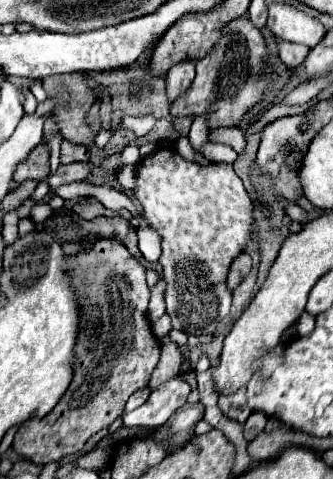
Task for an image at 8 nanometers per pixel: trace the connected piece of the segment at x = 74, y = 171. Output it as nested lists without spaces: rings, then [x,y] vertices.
[[[90,163],[60,165],[54,175],[48,175],[48,185],[54,189],[54,187],[60,187],[60,185],[64,185],[64,183],[84,181],[90,173],[92,173],[92,165],[90,165]]]

